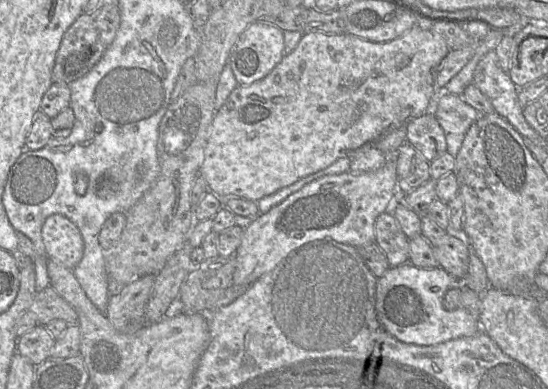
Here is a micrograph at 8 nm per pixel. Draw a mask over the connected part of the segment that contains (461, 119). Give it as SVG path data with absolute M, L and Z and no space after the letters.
M443 91L433 101L430 111L438 120L446 139L446 152L453 157L458 154L464 137L480 113L459 95Z

